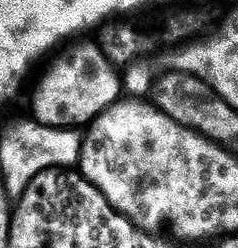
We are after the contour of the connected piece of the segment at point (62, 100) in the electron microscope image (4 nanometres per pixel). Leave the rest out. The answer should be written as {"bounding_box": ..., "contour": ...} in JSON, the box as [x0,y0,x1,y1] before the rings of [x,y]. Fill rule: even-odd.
{"bounding_box":[34,45,121,130],"contour":[[[85,45],[81,49],[75,49],[71,57],[59,62],[43,81],[43,86],[35,93],[35,114],[34,120],[40,125],[45,125],[51,129],[78,130],[78,125],[84,127],[94,123],[107,109],[110,109],[116,101],[120,100],[121,79],[119,83],[119,73],[111,66],[111,61],[95,45]]]}

